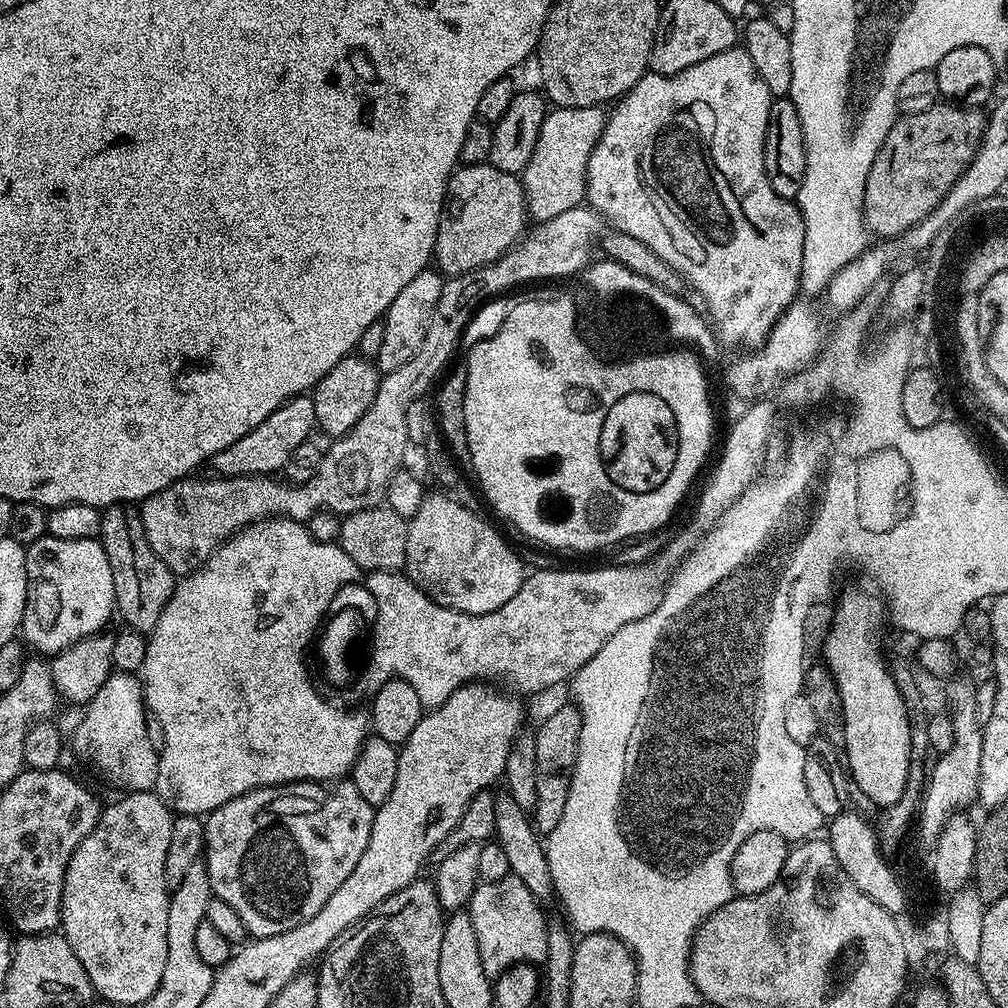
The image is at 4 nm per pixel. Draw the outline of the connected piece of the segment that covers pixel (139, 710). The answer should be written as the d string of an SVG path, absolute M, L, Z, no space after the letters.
M113 671L102 690L86 705L85 717L77 733L70 739L73 750L108 784L124 788L125 793L155 789L158 750L151 744L150 721L144 702L143 683L133 673Z

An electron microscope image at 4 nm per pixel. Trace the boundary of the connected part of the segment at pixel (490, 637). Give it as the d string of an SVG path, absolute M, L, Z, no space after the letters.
M684 532L681 536L674 537L665 546L664 553L661 556L654 557L649 564L624 564L621 568L592 568L589 572L583 572L580 568L574 569L573 572L568 568L548 568L545 572L534 573L533 576L532 573L525 575L521 589L514 595L514 598L503 603L502 606L498 607L498 610L491 610L490 613L481 616L472 616L469 613L444 608L442 605L436 604L414 581L409 580L403 571L367 573L366 585L370 594L374 596L374 602L377 603L377 618L370 628L372 661L368 664L368 680L372 683L372 686L382 685L387 680L410 682L410 686L414 686L418 698L424 704L425 709L428 710L446 702L446 698L450 698L450 694L454 694L454 690L458 690L462 685L473 682L495 682L497 685L507 686L513 693L521 694L520 692L544 692L547 688L562 683L563 680L564 683L571 681L576 672L582 670L582 666L586 666L586 662L590 662L590 658L594 658L594 654L598 654L598 650L602 650L602 646L606 646L606 642L610 642L610 638L614 638L614 634L618 634L618 630L622 630L622 626L626 626L638 618L646 618L646 614L650 614L658 607L660 599L664 597L664 589L668 587L672 573L680 567L681 560L696 547L697 543L698 536L695 536L692 532Z

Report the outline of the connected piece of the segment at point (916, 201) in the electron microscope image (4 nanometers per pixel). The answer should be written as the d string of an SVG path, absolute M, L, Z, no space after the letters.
M937 102L930 110L922 114L901 115L892 123L886 142L878 150L870 166L864 191L864 224L873 237L899 238L906 230L913 228L926 214L930 214L942 202L942 198L958 182L958 178L970 166L980 148L980 139L984 136L986 116L975 108L961 108L951 102Z

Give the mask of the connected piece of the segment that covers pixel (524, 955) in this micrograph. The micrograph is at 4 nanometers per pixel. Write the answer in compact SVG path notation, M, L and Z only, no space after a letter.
M509 875L501 880L477 883L466 910L474 922L474 934L478 934L478 954L482 954L482 966L489 978L500 976L511 964L543 962L546 958L546 934L548 920L541 901L526 890L522 878Z

